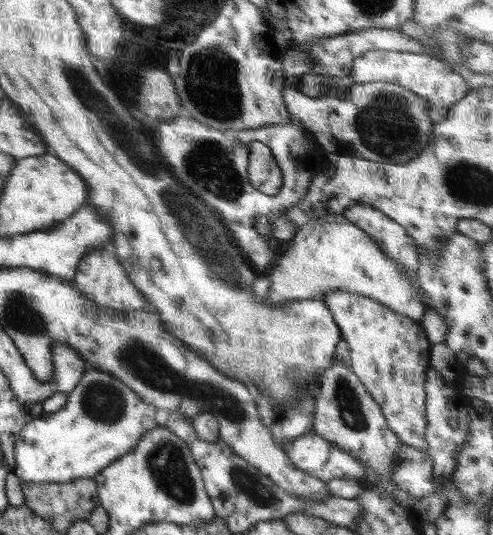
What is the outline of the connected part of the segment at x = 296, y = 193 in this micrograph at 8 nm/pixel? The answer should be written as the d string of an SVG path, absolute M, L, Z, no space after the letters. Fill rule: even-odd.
M182 114L155 126L154 143L158 149L158 155L163 158L170 173L173 173L176 179L184 187L188 187L196 197L203 199L206 205L214 210L214 213L218 213L222 219L246 226L254 225L254 220L258 215L270 216L272 235L284 241L293 239L296 225L294 221L280 215L280 212L300 202L311 184L308 183L308 180L311 180L309 177L298 176L298 161L308 151L314 151L317 143L316 135L314 135L314 143L312 141L308 143L308 139L302 135L302 130L304 130L302 127L291 122L258 129L220 131L192 119L187 114ZM255 141L271 149L274 159L282 169L283 187L276 195L266 195L252 187L248 181L248 153L250 144Z

